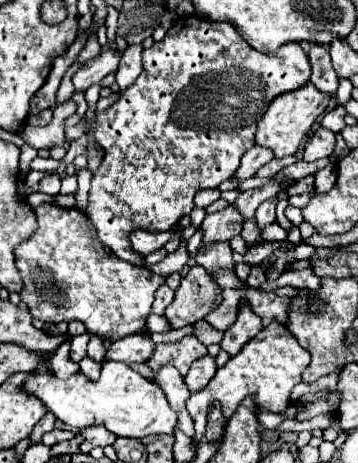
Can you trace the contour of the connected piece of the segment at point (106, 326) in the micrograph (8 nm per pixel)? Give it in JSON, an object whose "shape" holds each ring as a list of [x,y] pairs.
{"shape":[[[42,203],[40,207],[34,209],[34,213],[38,217],[38,231],[34,233],[32,239],[24,241],[16,249],[16,265],[24,281],[20,297],[28,305],[32,317],[44,323],[60,323],[60,321],[70,323],[76,319],[86,325],[88,333],[110,343],[142,331],[146,327],[146,317],[152,313],[154,293],[166,279],[162,275],[152,273],[146,267],[130,265],[114,257],[114,253],[110,253],[110,249],[106,249],[106,245],[98,241],[94,225],[80,209],[76,207],[64,209],[52,203]]]}

